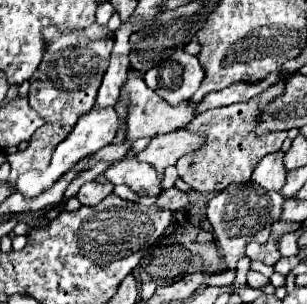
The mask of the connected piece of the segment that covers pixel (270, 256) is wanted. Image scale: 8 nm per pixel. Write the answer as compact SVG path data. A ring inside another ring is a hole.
M272 238L264 244L264 246L258 246L256 242L250 242L246 246L246 256L252 258L252 260L262 260L264 264L276 264L280 254L278 254L278 246L272 242Z

